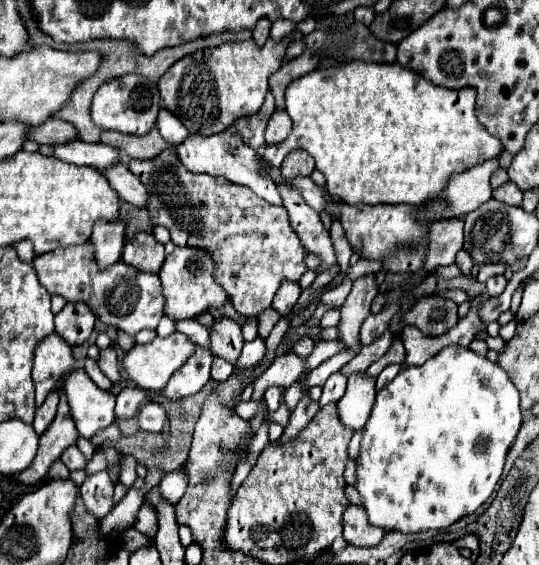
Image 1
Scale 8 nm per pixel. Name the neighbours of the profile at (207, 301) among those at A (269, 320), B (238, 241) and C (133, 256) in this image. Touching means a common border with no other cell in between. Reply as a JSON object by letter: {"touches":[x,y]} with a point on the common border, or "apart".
{"A":"apart","B":{"touches":[212,268]},"C":{"touches":[162,264]}}

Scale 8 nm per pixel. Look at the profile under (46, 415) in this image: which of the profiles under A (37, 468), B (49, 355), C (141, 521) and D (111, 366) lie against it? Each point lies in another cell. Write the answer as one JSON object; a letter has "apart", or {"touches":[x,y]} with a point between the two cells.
{"A":{"touches":[53,417]},"B":{"touches":[45,397]},"C":"apart","D":"apart"}

